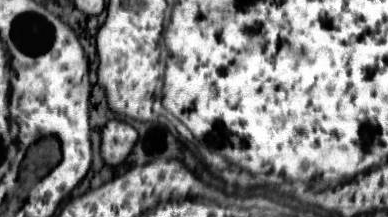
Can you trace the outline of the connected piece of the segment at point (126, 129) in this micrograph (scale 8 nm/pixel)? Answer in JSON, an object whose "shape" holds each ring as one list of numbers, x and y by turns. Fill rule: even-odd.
{"shape":[[109,120,101,136,101,152,105,162,111,166,121,164,129,156,133,144,137,142,137,130,125,120]]}

